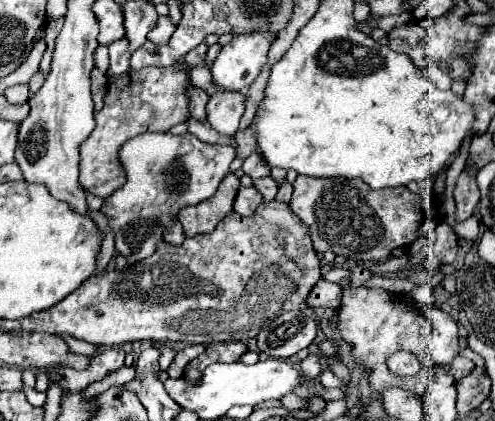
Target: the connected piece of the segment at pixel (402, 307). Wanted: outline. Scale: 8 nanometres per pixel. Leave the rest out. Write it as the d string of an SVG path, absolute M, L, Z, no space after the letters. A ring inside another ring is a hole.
M363 286L345 288L337 330L349 344L353 344L355 362L369 371L369 384L378 394L385 388L394 386L401 386L419 396L425 392L435 367L435 363L427 358L429 354L425 351L432 326L429 320L415 312L407 302L397 300L395 294L387 290L373 290ZM399 350L413 352L421 360L421 370L417 376L395 376L393 372L389 372L387 358Z

